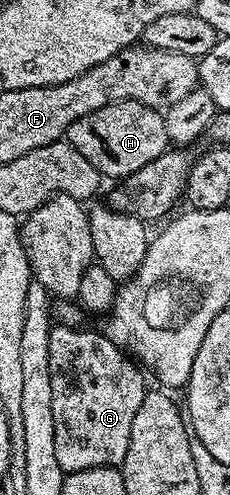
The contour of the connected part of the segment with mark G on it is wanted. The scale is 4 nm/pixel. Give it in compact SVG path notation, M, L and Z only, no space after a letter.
M58 324L51 328L48 339L48 375L52 375L52 431L56 463L60 463L63 474L101 465L121 466L124 455L128 455L132 419L136 419L136 411L140 411L140 403L144 403L144 395L148 391L141 372L143 370L123 350L106 338L105 332L69 329L66 325Z

